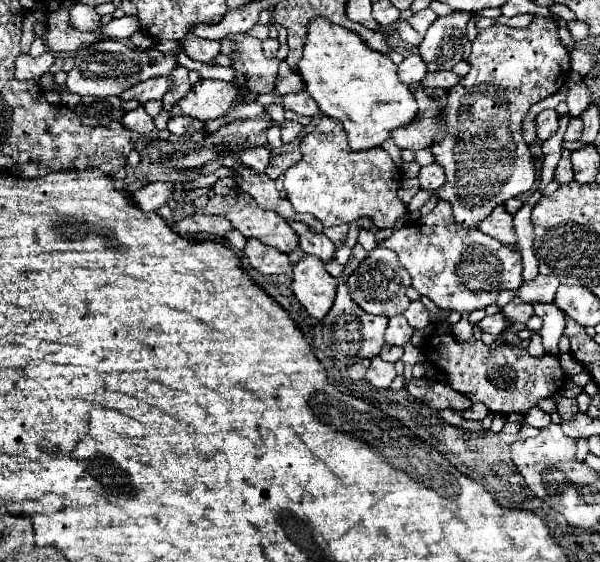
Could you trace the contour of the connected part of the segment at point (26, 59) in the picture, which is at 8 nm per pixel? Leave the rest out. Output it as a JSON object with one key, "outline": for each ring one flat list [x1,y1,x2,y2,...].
{"outline":[[50,52,32,58,28,54,20,54,16,58,16,78,18,80,38,80,42,74,46,74,50,70,50,66,54,64,54,56]]}

